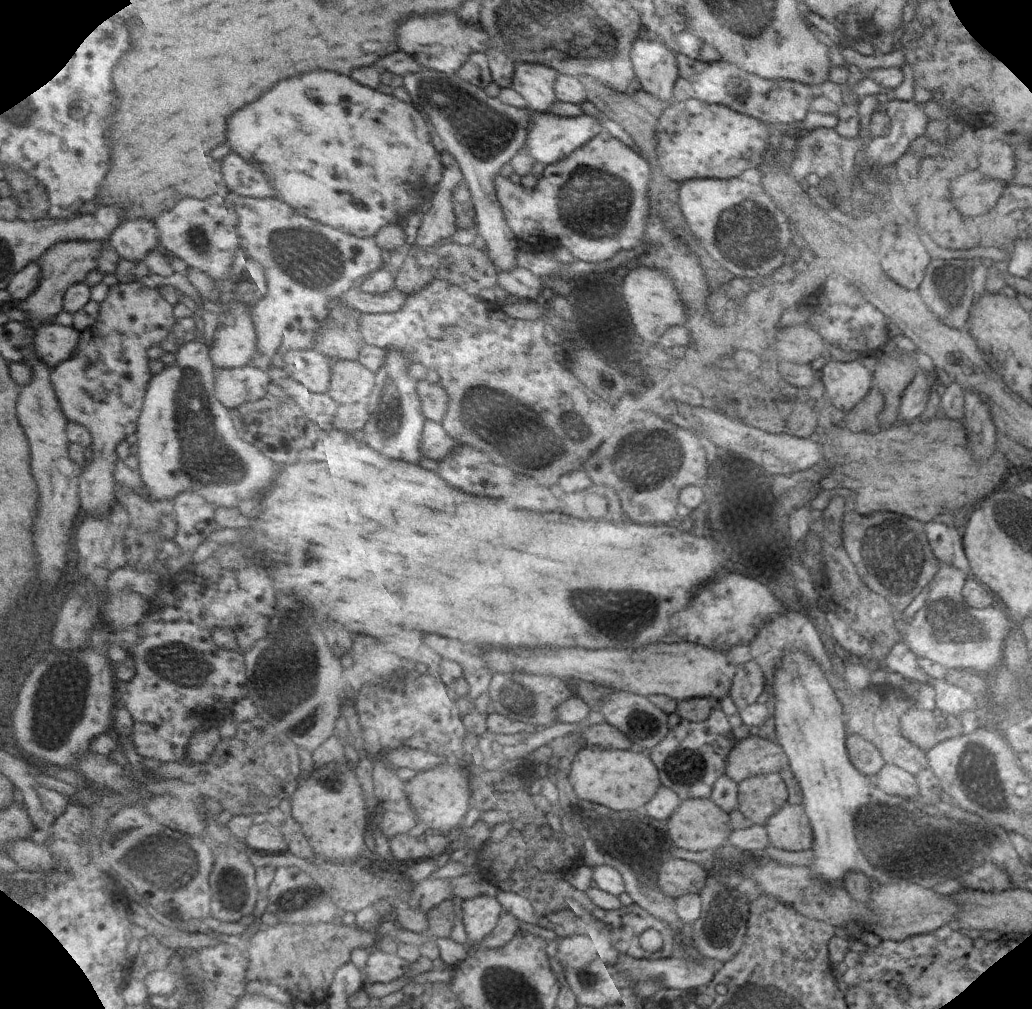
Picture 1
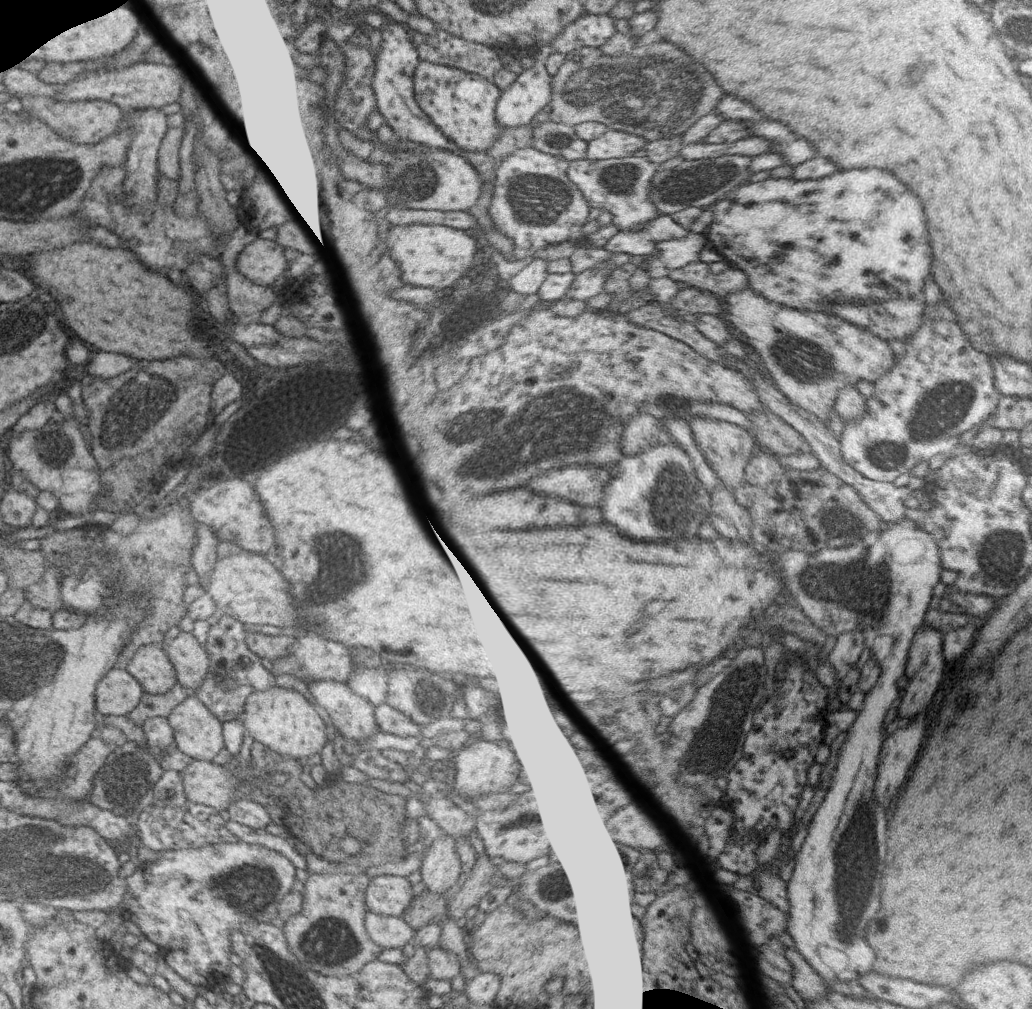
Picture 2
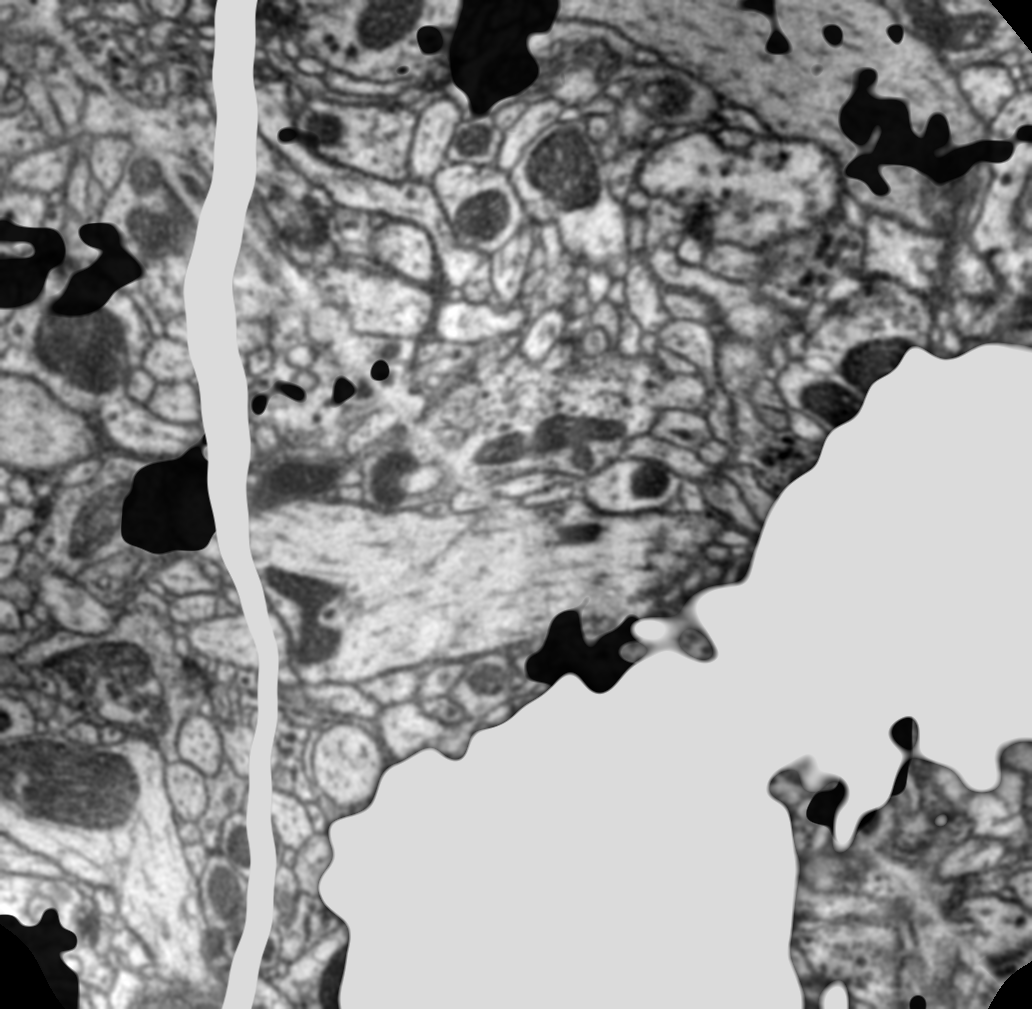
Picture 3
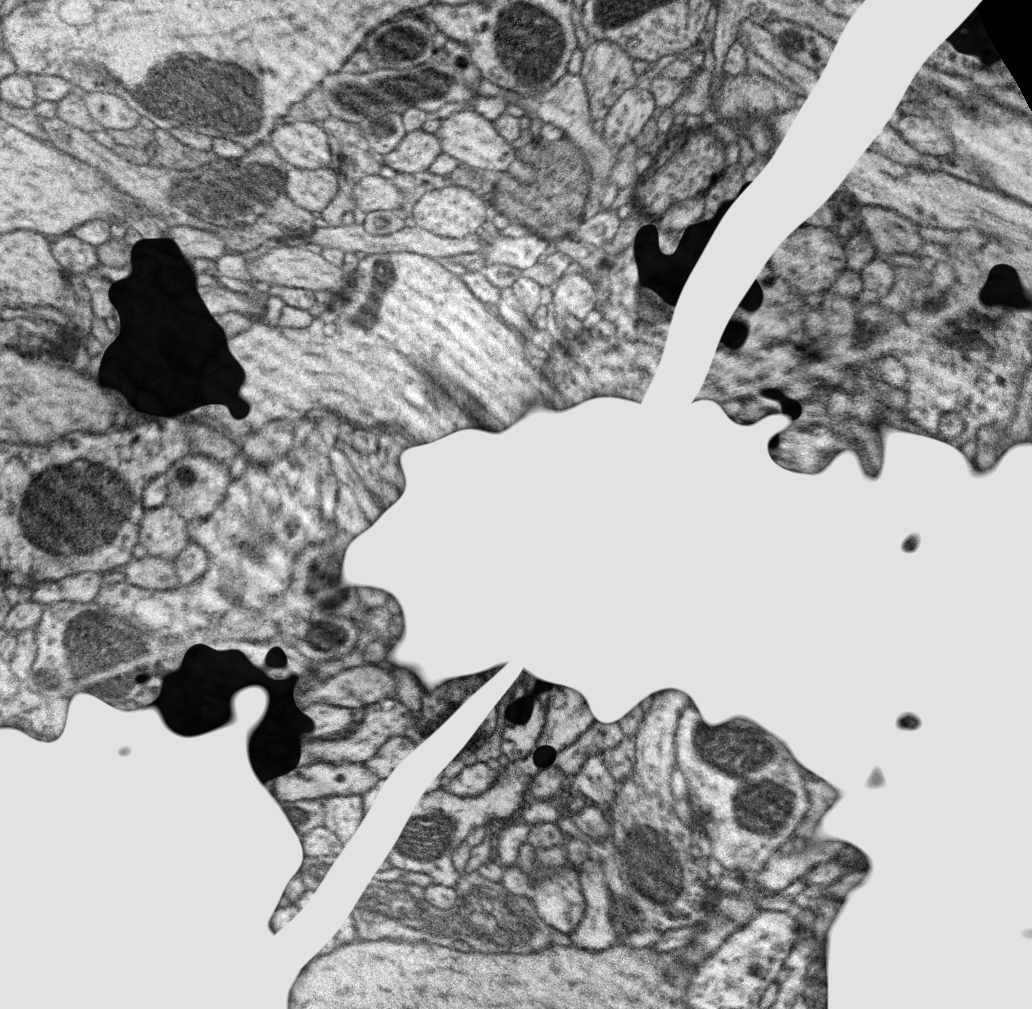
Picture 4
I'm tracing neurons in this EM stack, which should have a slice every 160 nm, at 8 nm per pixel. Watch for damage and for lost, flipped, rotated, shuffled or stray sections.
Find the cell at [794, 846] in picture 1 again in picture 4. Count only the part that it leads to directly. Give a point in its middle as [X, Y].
[301, 144]

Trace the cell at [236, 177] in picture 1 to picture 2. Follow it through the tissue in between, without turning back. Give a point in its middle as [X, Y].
[892, 320]

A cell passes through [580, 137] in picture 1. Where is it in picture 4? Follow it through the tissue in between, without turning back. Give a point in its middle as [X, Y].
[427, 826]

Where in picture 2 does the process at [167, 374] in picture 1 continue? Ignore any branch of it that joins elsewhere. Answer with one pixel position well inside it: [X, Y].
[886, 579]

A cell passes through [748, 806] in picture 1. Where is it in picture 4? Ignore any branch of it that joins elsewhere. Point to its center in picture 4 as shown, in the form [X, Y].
[309, 187]

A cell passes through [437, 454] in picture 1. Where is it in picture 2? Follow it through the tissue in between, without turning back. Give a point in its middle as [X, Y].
[578, 484]

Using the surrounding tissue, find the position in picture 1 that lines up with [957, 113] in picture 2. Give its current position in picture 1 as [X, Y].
[276, 17]

